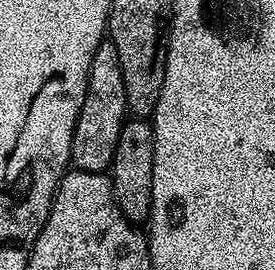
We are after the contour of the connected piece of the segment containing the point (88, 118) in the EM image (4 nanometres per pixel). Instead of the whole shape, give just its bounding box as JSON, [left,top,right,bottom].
[69,39,127,173]

